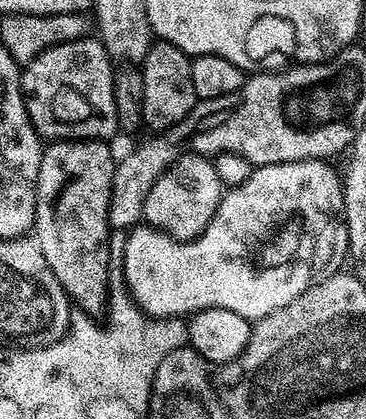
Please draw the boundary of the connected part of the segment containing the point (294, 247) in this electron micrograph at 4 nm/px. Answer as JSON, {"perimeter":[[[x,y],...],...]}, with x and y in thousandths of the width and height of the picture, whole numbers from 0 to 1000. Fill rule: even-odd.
{"perimeter":[[[883,379],[877,384],[811,384],[809,389],[702,396],[691,418],[672,434],[609,458],[607,482],[596,489],[590,513],[563,535],[557,554],[522,575],[484,575],[475,566],[445,556],[443,549],[415,547],[396,532],[358,544],[342,558],[333,587],[333,644],[344,659],[344,685],[355,692],[355,704],[380,737],[413,761],[445,761],[451,757],[497,761],[511,752],[546,745],[549,737],[601,733],[623,742],[645,742],[645,752],[656,752],[691,771],[721,752],[743,752],[743,742],[765,742],[765,733],[787,733],[787,723],[798,723],[798,714],[809,714],[809,704],[831,704],[831,695],[842,695],[842,685],[852,685],[926,649],[937,640],[934,621],[948,621],[956,573],[945,549],[945,513],[934,506],[940,494],[934,422],[926,406],[921,413],[902,394],[910,391],[899,382]]]}

